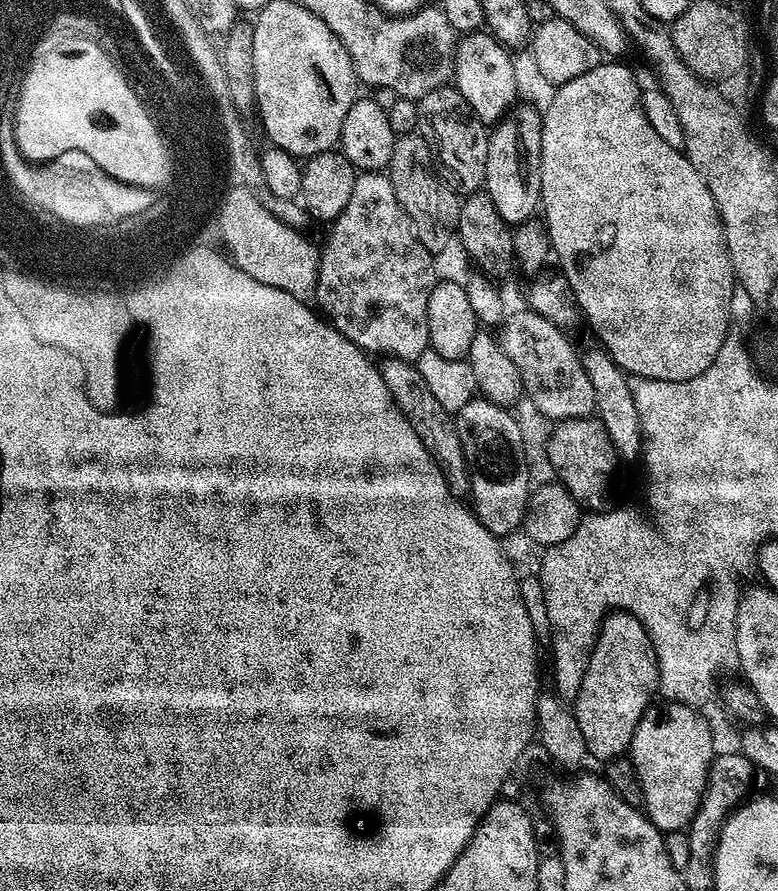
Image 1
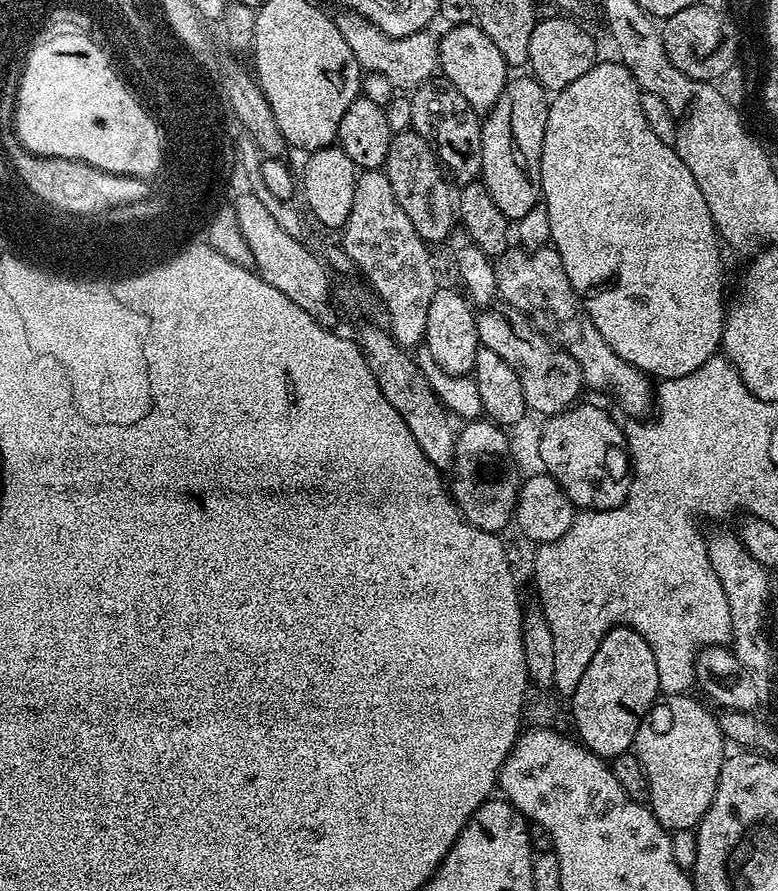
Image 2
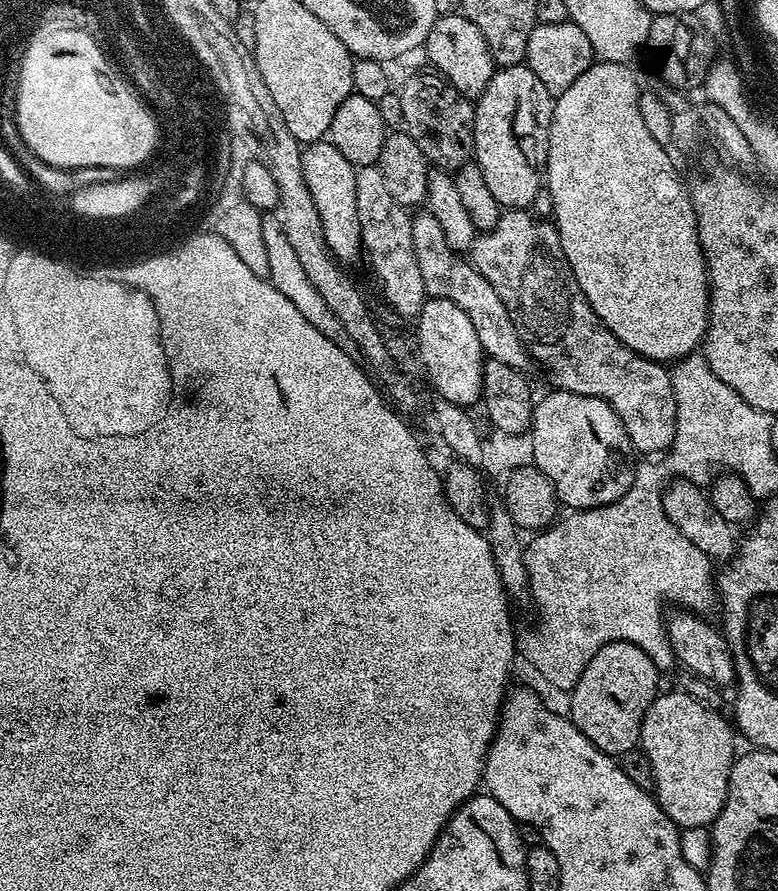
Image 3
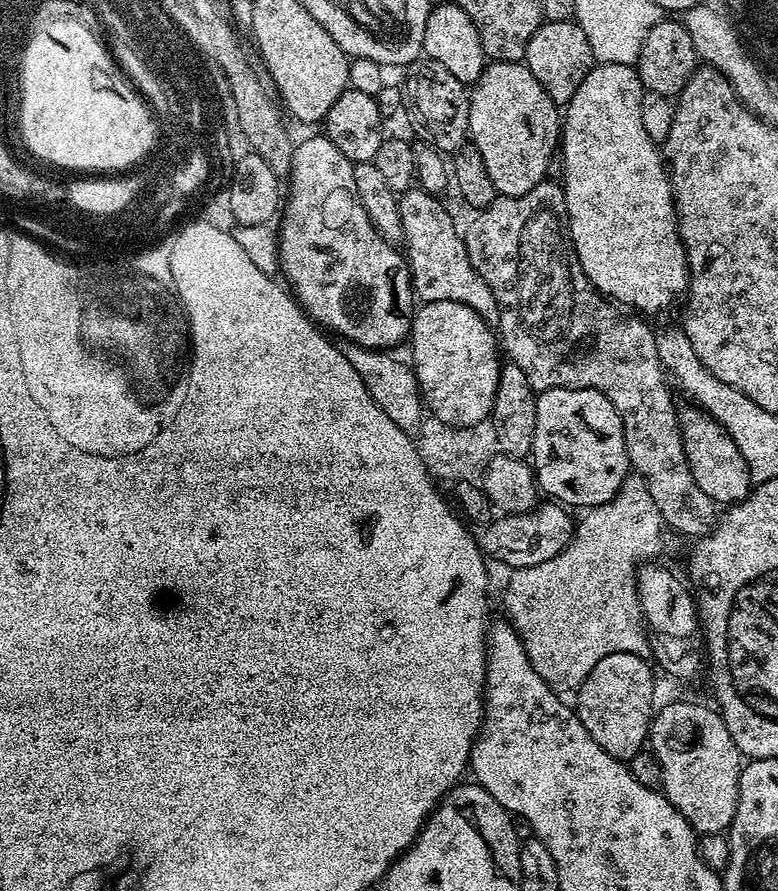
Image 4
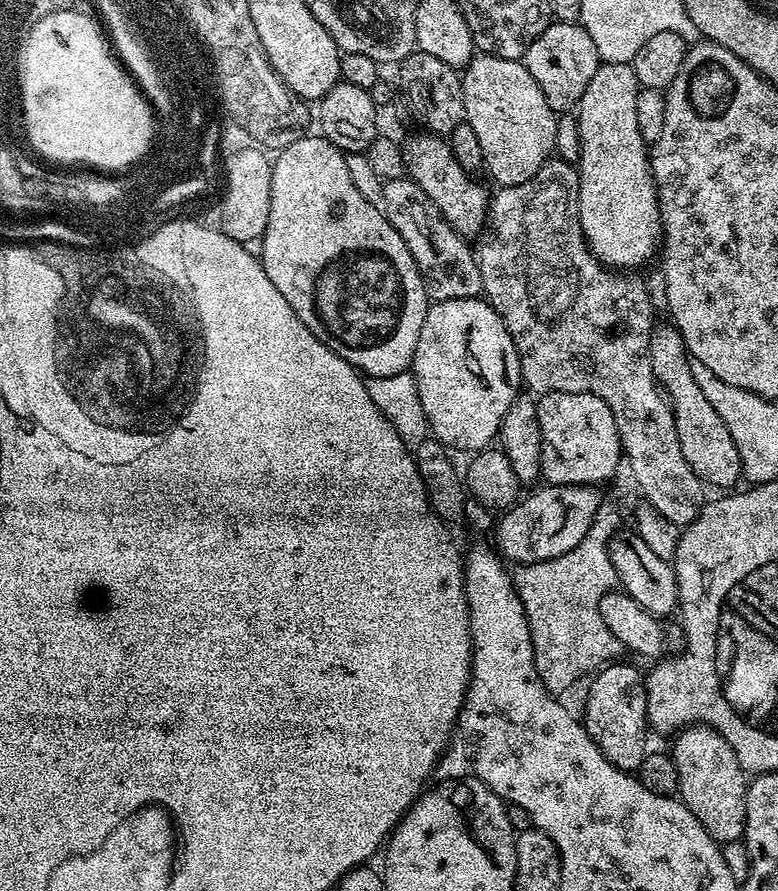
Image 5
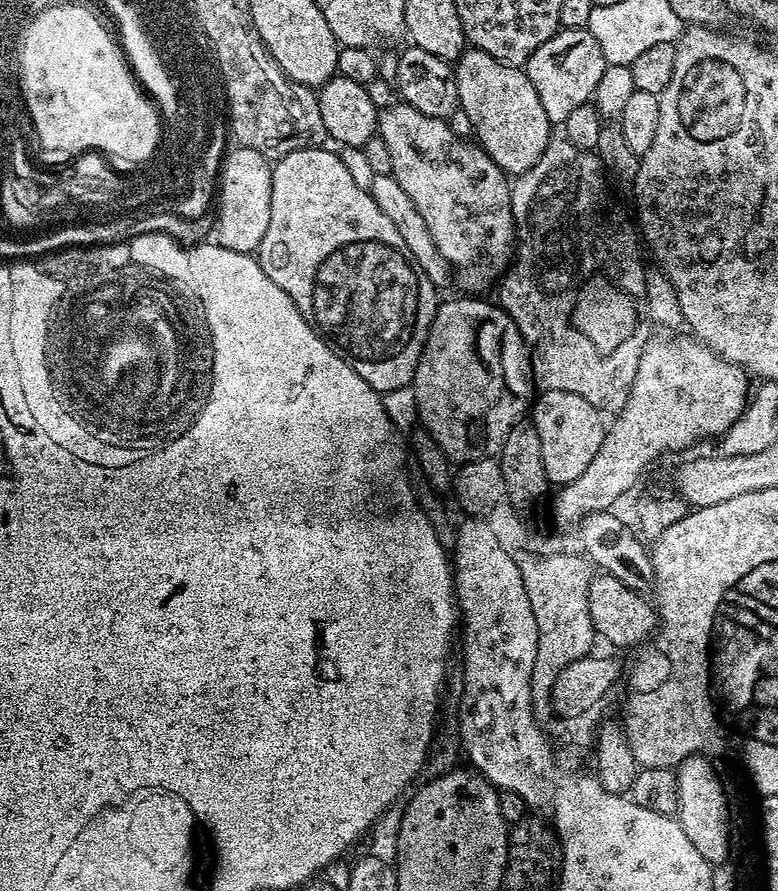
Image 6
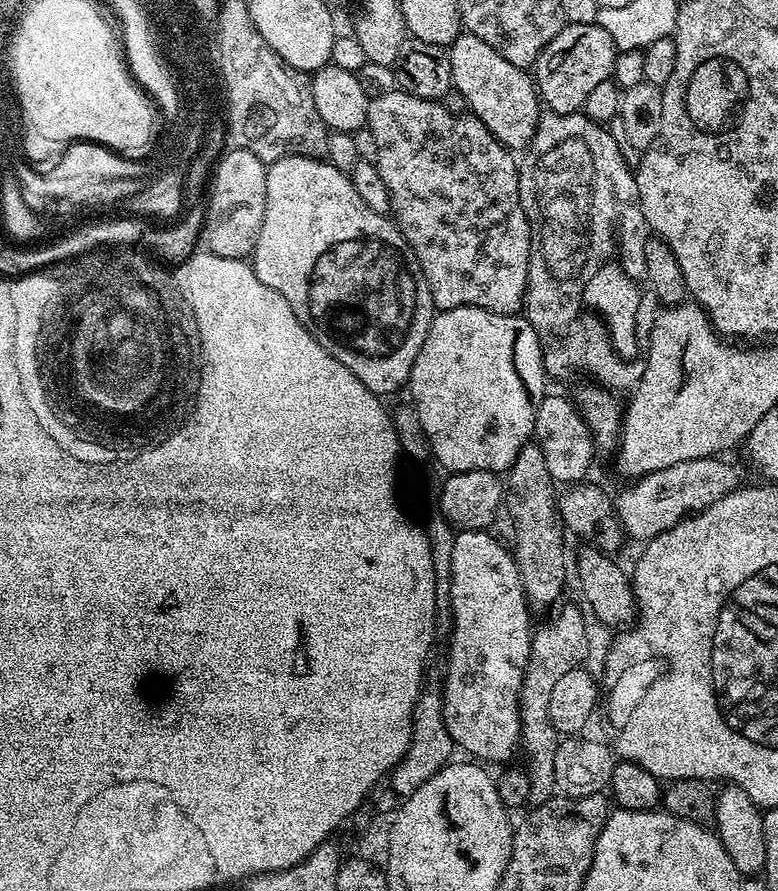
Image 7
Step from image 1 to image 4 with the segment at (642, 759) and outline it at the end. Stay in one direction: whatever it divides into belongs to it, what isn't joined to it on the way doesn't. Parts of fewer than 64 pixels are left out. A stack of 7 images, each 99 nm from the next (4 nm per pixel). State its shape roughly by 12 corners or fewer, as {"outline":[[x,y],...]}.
{"outline":[[715,707],[657,711],[664,797],[700,836],[727,833],[742,757]]}

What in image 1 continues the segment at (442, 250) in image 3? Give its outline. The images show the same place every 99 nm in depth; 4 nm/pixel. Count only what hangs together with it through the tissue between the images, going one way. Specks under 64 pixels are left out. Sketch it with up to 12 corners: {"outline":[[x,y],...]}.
{"outline":[[534,311],[498,339],[534,406],[586,420],[594,389],[577,346]]}

